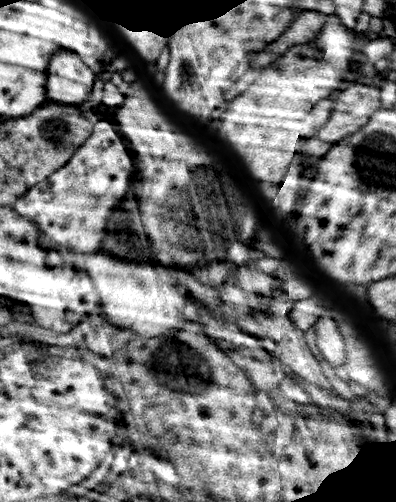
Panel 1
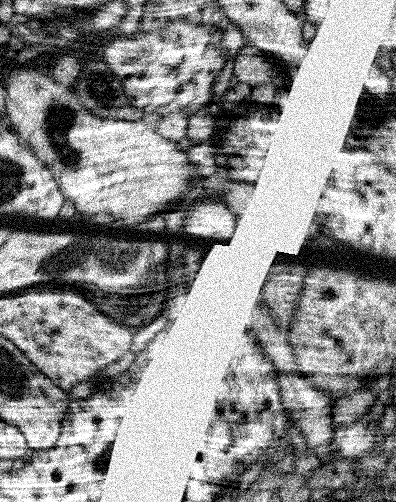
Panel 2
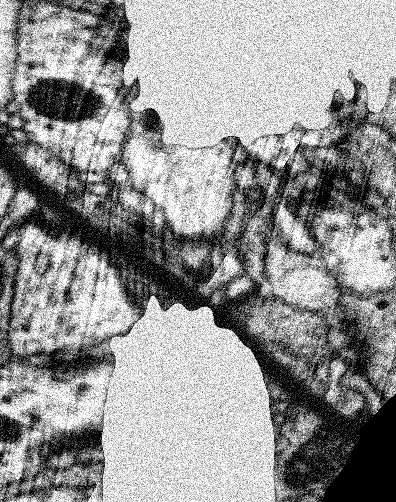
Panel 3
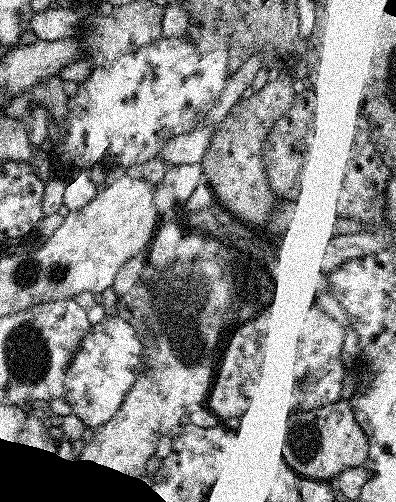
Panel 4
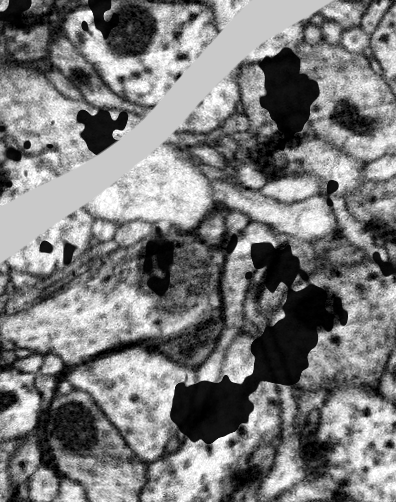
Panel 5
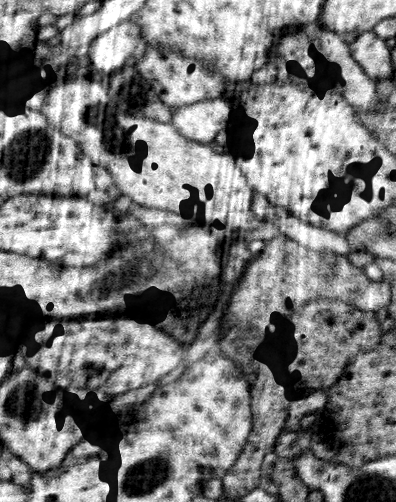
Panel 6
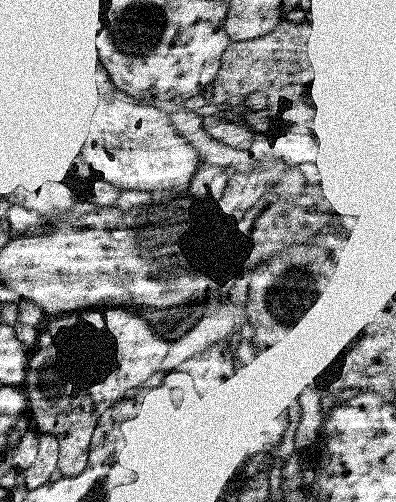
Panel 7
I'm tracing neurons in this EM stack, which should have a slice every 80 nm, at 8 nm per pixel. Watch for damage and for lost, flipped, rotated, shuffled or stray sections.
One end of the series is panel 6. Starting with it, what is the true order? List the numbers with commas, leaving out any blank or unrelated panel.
6, 4, 2, 3, 5, 7, 1

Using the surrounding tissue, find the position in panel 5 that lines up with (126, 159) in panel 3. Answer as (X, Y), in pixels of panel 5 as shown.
(97, 211)

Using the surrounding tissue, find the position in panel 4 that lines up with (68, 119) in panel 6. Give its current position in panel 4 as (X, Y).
(16, 296)

